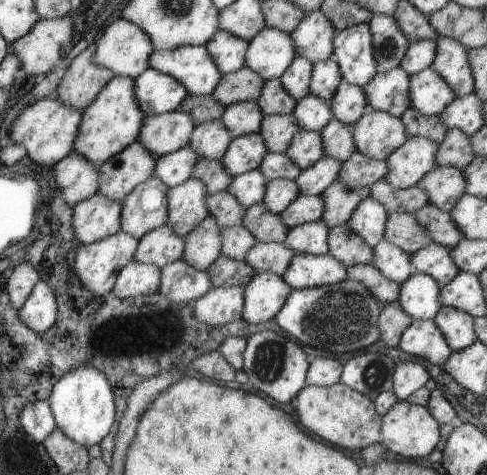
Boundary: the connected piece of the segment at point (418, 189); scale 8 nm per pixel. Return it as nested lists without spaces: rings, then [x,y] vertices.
[[[385,178],[376,181],[370,187],[370,198],[386,207],[388,214],[398,211],[398,213],[416,213],[429,203],[426,191],[420,184],[397,189],[390,185]]]

